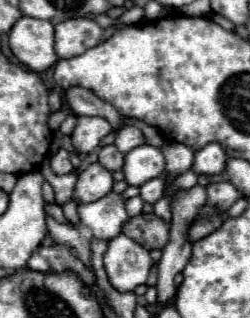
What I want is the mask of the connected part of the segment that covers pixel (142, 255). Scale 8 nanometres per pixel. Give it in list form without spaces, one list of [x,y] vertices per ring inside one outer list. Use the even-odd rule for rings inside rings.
[[[118,235],[108,243],[104,269],[110,285],[120,293],[126,293],[146,283],[152,269],[152,257],[142,245],[130,241],[130,237]]]

